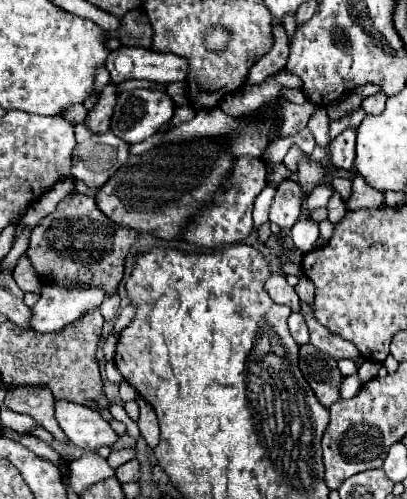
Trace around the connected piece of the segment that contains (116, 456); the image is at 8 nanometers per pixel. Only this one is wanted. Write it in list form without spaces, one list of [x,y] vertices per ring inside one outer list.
[[[135,448],[113,450],[113,452],[109,454],[109,464],[111,464],[111,468],[117,468],[117,466],[121,466],[121,464],[125,464],[125,462],[133,460],[133,458],[135,458]]]

